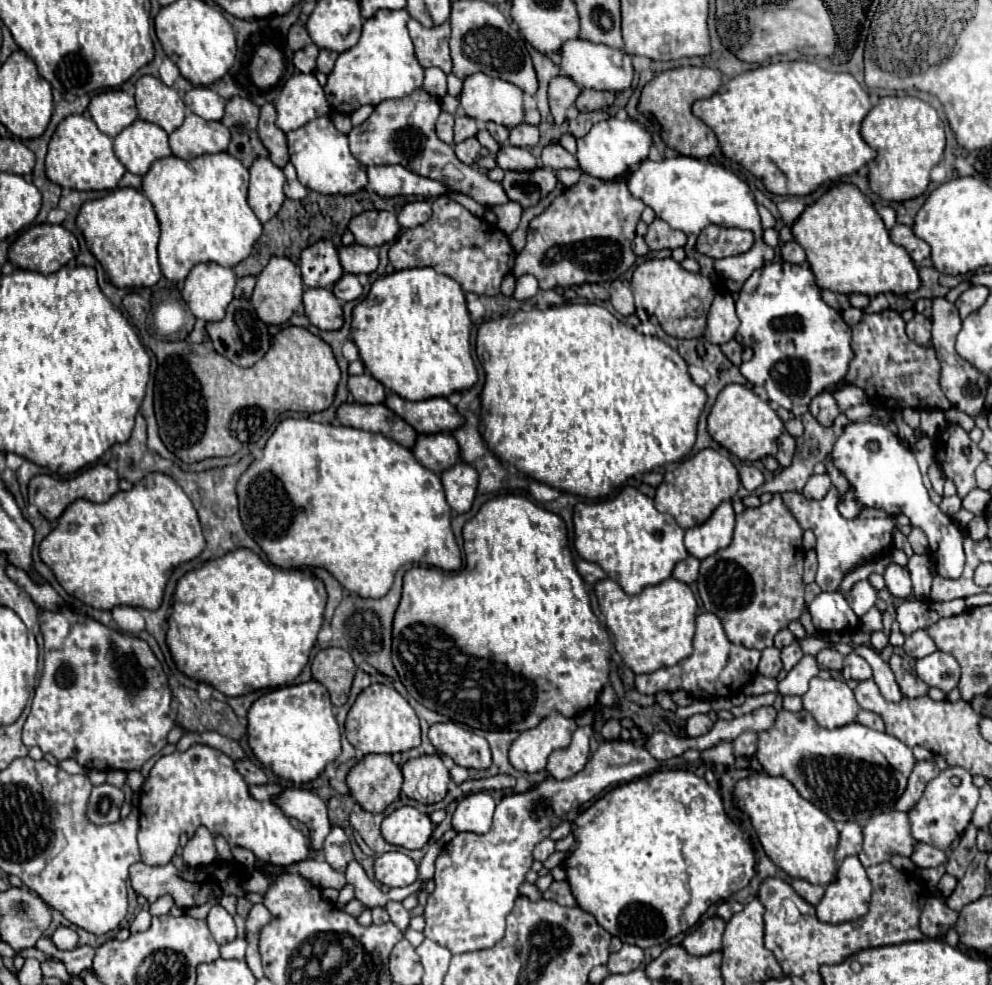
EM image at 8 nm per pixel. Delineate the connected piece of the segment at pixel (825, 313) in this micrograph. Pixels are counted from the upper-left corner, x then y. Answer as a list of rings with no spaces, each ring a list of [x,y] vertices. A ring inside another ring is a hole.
[[[770,263],[770,265],[762,267],[762,269],[754,271],[754,275],[744,283],[744,287],[742,287],[742,291],[740,291],[740,299],[736,301],[736,313],[738,313],[738,319],[740,319],[740,327],[738,327],[738,331],[736,331],[736,339],[738,339],[738,343],[748,345],[748,347],[754,349],[754,357],[752,357],[750,361],[742,363],[742,365],[740,365],[740,371],[742,371],[742,375],[744,375],[752,385],[762,385],[762,387],[766,387],[766,393],[768,393],[768,399],[770,399],[770,401],[778,403],[780,407],[784,407],[784,409],[792,411],[796,417],[800,417],[800,415],[804,415],[804,413],[808,411],[808,405],[810,405],[810,401],[812,401],[816,395],[820,395],[822,391],[828,391],[828,389],[832,389],[836,383],[844,381],[844,377],[846,377],[846,373],[848,373],[848,365],[850,365],[850,361],[852,361],[852,357],[854,357],[854,353],[850,347],[851,327],[848,327],[848,325],[844,323],[840,311],[828,307],[828,305],[822,301],[820,289],[818,289],[818,285],[816,285],[816,281],[814,281],[814,275],[812,275],[812,271],[810,271],[808,265],[804,265],[804,263],[802,263],[802,265]]]

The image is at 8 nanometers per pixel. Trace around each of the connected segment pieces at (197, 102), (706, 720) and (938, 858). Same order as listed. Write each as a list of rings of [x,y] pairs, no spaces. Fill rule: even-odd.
[[[192,87],[184,95],[186,107],[208,121],[220,121],[224,115],[224,99],[208,87]]]
[[[692,715],[688,721],[686,721],[686,733],[690,737],[696,737],[696,735],[704,735],[706,731],[710,731],[712,727],[712,719],[708,715]]]
[[[916,843],[910,859],[918,867],[938,867],[938,865],[946,863],[944,851],[942,849],[936,849],[936,847],[930,847],[926,843]]]

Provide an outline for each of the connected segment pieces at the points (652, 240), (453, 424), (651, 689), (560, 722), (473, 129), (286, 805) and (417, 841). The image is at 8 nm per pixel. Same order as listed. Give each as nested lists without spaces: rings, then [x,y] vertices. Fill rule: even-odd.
[[[654,219],[648,225],[648,233],[646,233],[646,243],[652,251],[658,249],[676,249],[676,247],[684,247],[686,245],[686,235],[682,231],[672,229],[666,221],[662,219]]]
[[[396,393],[386,395],[386,407],[390,407],[396,415],[406,419],[420,435],[422,433],[442,433],[458,429],[464,419],[456,411],[454,405],[444,397],[432,397],[422,401],[408,401]]]
[[[702,613],[696,617],[694,653],[672,667],[660,667],[658,671],[648,675],[636,675],[634,687],[642,695],[654,695],[658,691],[672,693],[676,687],[676,689],[684,689],[694,699],[704,699],[704,701],[712,701],[716,697],[730,699],[738,695],[756,677],[758,659],[760,659],[760,651],[746,649],[742,645],[734,645],[728,641],[722,623],[714,613]]]
[[[552,711],[538,727],[522,731],[510,747],[510,763],[518,771],[536,773],[544,771],[548,755],[554,749],[564,749],[570,745],[572,733],[576,731],[576,721]]]
[[[456,115],[456,125],[454,125],[454,143],[460,143],[468,137],[474,137],[478,133],[478,125],[472,117],[466,115]]]
[[[286,787],[280,795],[272,797],[272,801],[282,809],[286,817],[294,817],[306,823],[310,829],[310,841],[314,847],[322,849],[322,843],[330,831],[330,821],[326,815],[326,805],[318,795],[306,789]]]
[[[398,807],[382,821],[382,837],[404,849],[424,849],[432,835],[432,821],[414,807]]]

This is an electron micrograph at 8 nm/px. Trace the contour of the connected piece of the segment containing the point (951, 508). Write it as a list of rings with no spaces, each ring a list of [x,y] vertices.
[[[952,495],[952,497],[944,497],[942,499],[942,503],[938,505],[946,515],[956,515],[958,513],[958,509],[960,509],[960,505],[962,505],[962,499],[958,497],[958,495]]]

